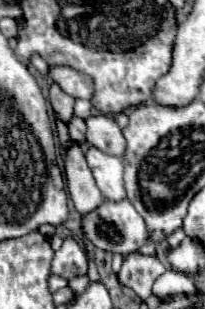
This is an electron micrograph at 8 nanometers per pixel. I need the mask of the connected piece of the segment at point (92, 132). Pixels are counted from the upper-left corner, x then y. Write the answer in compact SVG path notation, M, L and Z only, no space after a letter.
M103 113L91 115L89 119L85 119L85 125L87 125L85 139L89 145L93 145L105 153L117 155L117 157L123 155L125 139L111 115L103 115Z

